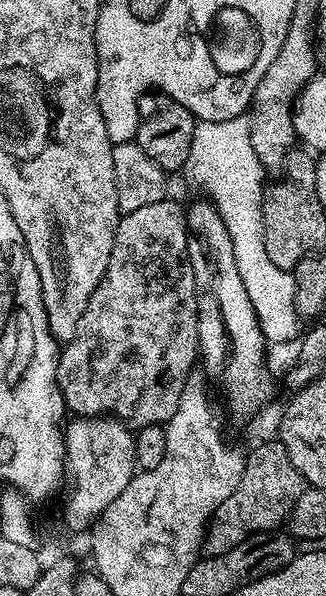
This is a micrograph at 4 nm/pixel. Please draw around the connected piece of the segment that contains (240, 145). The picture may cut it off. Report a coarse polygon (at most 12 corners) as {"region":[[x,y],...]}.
{"region":[[248,114],[200,121],[183,168],[215,205],[266,344],[303,331],[263,245]]}

